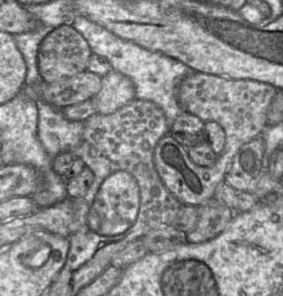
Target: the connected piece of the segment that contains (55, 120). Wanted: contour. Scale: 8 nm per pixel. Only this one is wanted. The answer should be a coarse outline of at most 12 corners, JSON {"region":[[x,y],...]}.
{"region":[[37,100],[38,138],[51,158],[75,153],[84,123]]}

